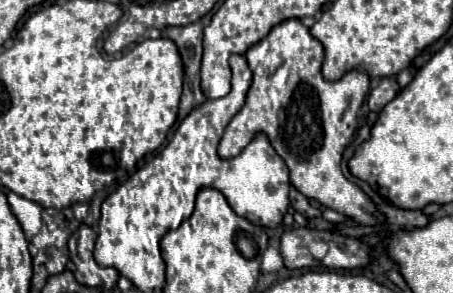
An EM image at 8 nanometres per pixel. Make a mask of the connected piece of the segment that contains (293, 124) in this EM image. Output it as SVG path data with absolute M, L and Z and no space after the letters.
M295 18L277 24L267 38L251 46L247 50L247 62L253 72L253 84L247 92L245 106L225 128L217 154L221 158L233 158L257 132L265 132L275 152L287 164L291 184L303 196L351 216L357 224L381 224L383 214L341 172L343 152L357 130L357 112L369 90L369 76L363 70L351 70L339 82L323 80L323 46Z

